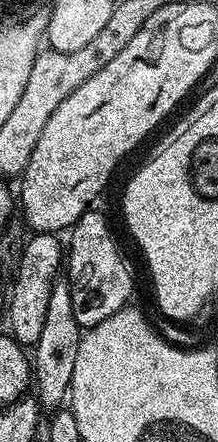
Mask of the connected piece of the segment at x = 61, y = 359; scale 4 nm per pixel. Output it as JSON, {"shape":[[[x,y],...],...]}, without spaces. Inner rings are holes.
{"shape":[[[57,279],[49,295],[48,312],[45,313],[44,328],[31,353],[32,376],[35,382],[35,397],[45,411],[58,410],[70,394],[74,362],[80,349],[83,329],[73,314],[71,287],[65,279]]]}

